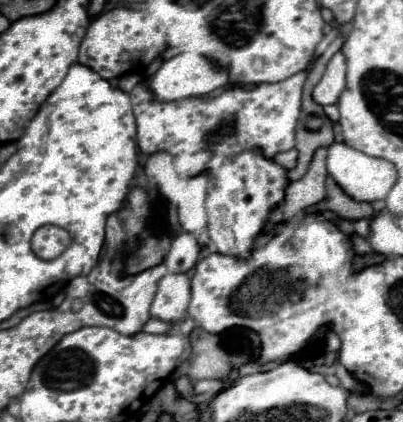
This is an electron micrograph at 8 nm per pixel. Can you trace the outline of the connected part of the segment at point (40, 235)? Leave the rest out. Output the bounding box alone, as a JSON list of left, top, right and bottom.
[31,225,71,259]

